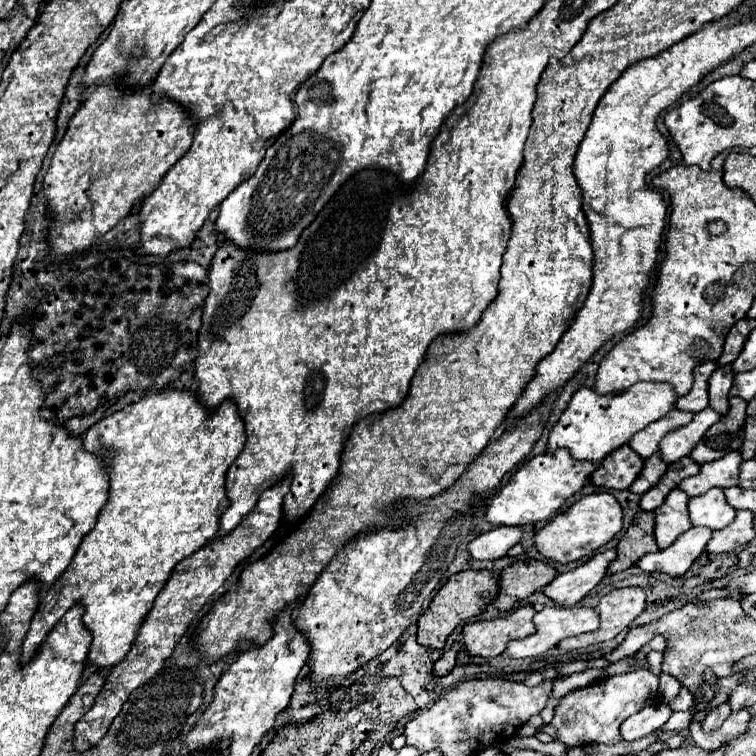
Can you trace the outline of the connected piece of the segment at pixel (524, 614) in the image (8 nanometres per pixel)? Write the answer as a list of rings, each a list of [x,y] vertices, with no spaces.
[[[521,606],[505,618],[477,620],[463,626],[465,648],[471,656],[493,658],[503,654],[509,640],[519,640],[535,632],[531,622],[535,610],[533,606]]]

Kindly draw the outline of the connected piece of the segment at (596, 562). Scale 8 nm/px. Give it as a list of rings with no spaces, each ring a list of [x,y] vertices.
[[[615,550],[597,552],[585,564],[565,574],[557,574],[553,582],[543,588],[543,594],[559,606],[575,606],[603,580],[607,566],[615,560],[615,556],[617,556]]]

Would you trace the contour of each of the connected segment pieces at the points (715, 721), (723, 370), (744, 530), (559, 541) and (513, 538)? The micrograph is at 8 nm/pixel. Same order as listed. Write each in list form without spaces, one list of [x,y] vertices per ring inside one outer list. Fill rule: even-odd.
[[[723,702],[721,706],[713,708],[713,710],[711,710],[711,712],[705,716],[705,720],[701,722],[703,730],[705,730],[705,732],[711,732],[711,730],[719,728],[719,726],[723,724],[723,720],[729,716],[729,712],[731,712],[731,708],[729,708],[729,702]]]
[[[727,364],[727,366],[719,366],[709,378],[709,408],[719,412],[721,416],[727,414],[729,408],[729,390],[733,386],[733,376],[735,372]]]
[[[737,510],[735,520],[713,532],[713,538],[707,542],[707,552],[711,554],[723,554],[723,552],[733,552],[739,546],[751,542],[755,538],[755,530],[753,530],[753,514],[747,510]]]
[[[601,492],[601,494],[583,496],[565,512],[557,514],[539,532],[535,532],[533,542],[535,542],[535,548],[547,560],[567,564],[567,562],[581,560],[583,556],[589,556],[591,550],[605,546],[621,528],[623,528],[623,512],[619,502],[615,500],[613,494]]]
[[[497,526],[489,532],[483,532],[475,540],[469,542],[467,552],[475,560],[497,560],[507,554],[507,550],[521,542],[521,528],[511,526]]]

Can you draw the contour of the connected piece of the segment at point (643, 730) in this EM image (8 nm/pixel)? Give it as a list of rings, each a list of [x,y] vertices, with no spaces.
[[[659,704],[659,706],[649,706],[649,708],[643,708],[641,712],[637,712],[635,716],[629,716],[625,722],[623,722],[623,728],[621,728],[621,736],[625,740],[639,740],[655,730],[661,730],[663,724],[671,718],[673,710],[667,706],[667,704]]]

